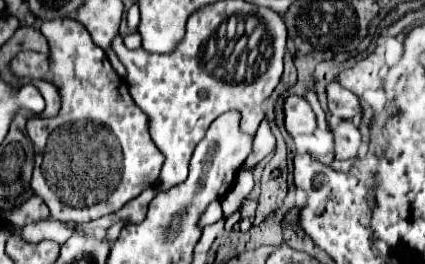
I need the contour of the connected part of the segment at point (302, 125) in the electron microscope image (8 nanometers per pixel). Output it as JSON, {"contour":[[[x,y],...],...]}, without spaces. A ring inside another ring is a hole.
{"contour":[[[288,95],[284,99],[284,125],[292,137],[312,133],[316,129],[316,115],[308,101],[300,99],[298,95]]]}

